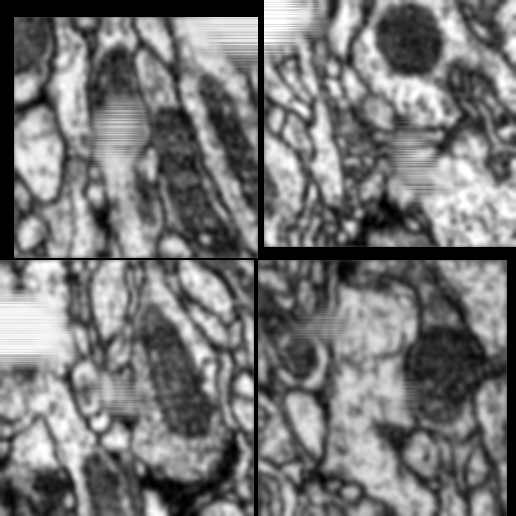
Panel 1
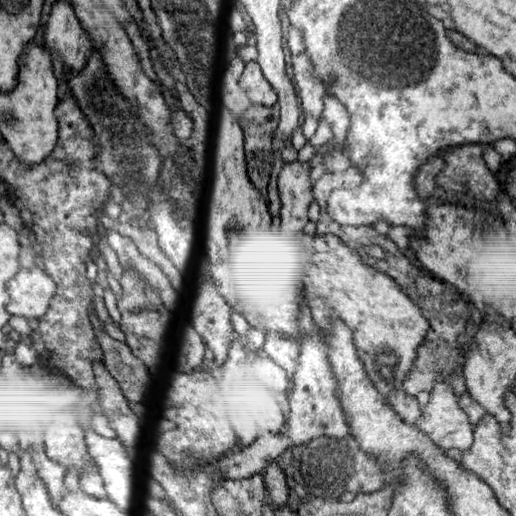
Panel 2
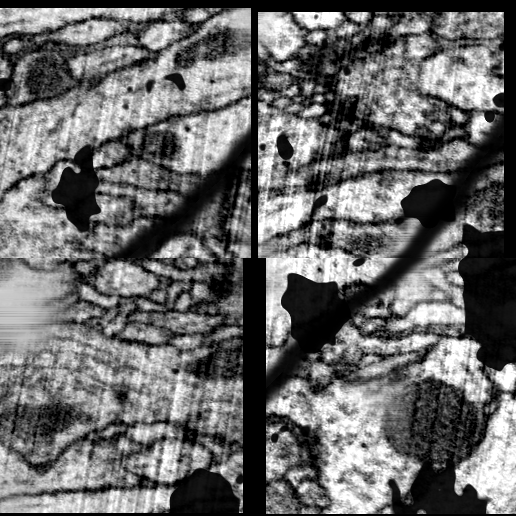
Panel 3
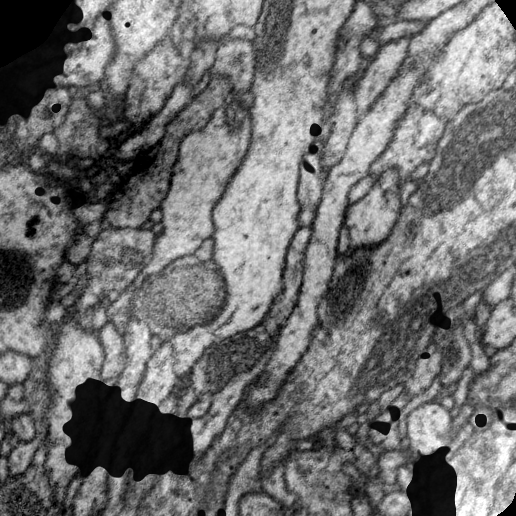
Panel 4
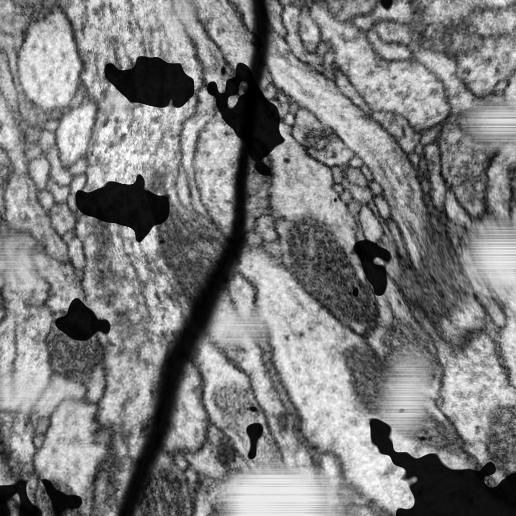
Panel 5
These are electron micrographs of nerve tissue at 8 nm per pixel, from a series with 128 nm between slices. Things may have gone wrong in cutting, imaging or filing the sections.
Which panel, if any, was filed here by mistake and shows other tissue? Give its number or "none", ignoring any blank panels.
none

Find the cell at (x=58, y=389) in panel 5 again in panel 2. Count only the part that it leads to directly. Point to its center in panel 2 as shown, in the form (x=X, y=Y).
(x=63, y=436)

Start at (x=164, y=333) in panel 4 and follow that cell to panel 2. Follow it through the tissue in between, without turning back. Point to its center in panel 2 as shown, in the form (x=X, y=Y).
(x=259, y=124)

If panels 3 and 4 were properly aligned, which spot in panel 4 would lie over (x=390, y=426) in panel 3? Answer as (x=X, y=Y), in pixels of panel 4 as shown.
(x=25, y=247)

